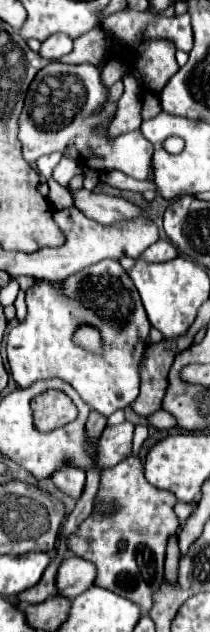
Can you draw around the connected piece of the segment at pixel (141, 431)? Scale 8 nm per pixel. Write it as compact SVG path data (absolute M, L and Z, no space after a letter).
M137 425L134 431L134 438L133 438L133 454L135 456L139 455L139 451L142 447L143 442L148 438L149 430L147 425Z

